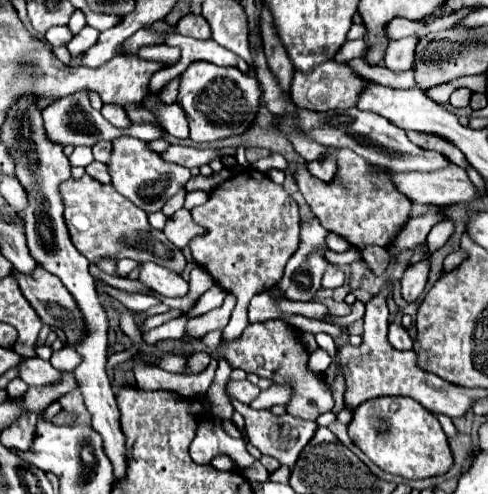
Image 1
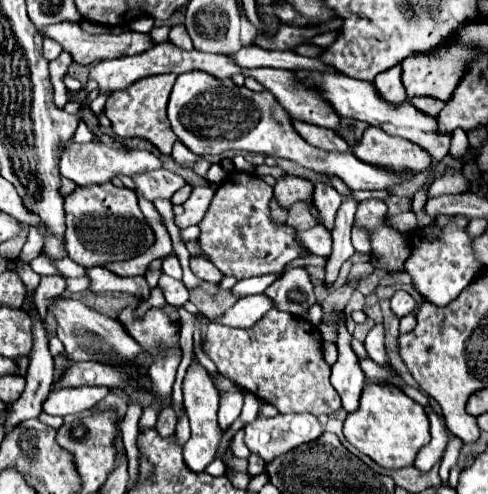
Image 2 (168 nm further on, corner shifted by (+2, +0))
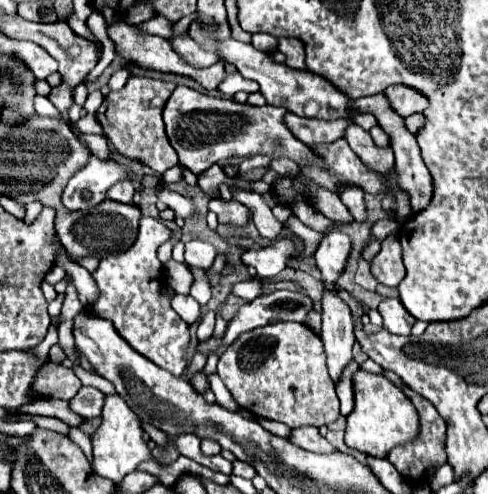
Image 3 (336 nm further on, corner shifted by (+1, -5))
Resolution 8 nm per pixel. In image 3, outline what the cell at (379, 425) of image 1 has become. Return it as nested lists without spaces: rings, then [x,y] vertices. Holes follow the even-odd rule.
[[[356,370],[352,376],[352,388],[354,388],[354,410],[348,414],[346,424],[346,436],[344,442],[360,450],[368,456],[386,458],[388,450],[392,450],[396,444],[410,442],[416,436],[416,410],[412,410],[412,402],[404,396],[404,392],[392,384],[386,376],[372,374],[366,370]]]

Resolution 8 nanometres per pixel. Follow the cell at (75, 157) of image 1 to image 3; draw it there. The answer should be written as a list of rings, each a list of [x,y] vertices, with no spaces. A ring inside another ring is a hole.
[[[94,154],[88,164],[76,172],[62,194],[62,204],[68,212],[88,210],[104,200],[106,190],[122,180],[132,180],[132,174],[116,160],[98,160]]]

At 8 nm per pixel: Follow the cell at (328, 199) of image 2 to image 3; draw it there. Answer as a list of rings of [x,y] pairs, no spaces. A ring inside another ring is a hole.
[[[328,232],[314,254],[316,266],[322,272],[324,290],[336,292],[336,282],[342,276],[348,256],[352,252],[352,240],[344,232]]]

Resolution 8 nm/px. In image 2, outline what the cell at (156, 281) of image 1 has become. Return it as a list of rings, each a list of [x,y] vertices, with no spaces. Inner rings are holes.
[[[161,273],[157,285],[159,285],[159,289],[165,293],[167,303],[173,305],[173,307],[179,307],[179,305],[183,305],[183,303],[189,299],[189,291],[187,291],[187,287],[183,285],[183,281],[177,281],[177,279],[173,279],[173,277],[165,275],[165,273]]]

